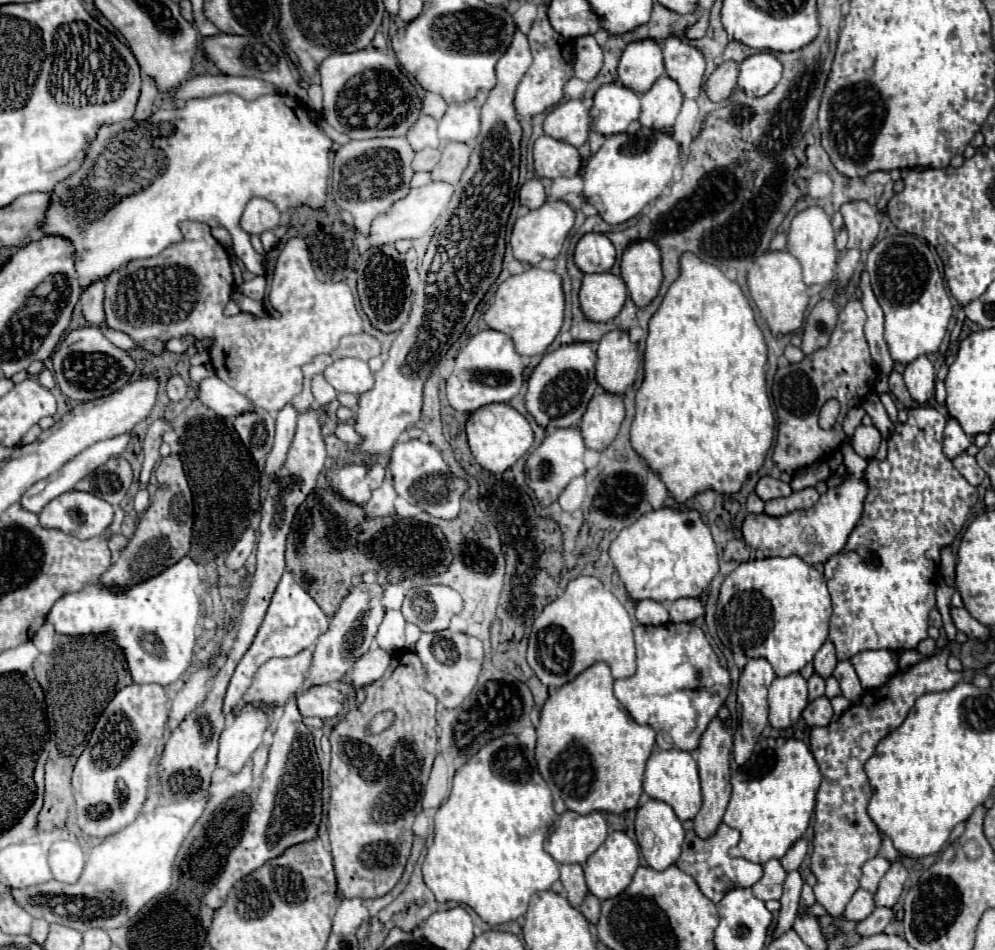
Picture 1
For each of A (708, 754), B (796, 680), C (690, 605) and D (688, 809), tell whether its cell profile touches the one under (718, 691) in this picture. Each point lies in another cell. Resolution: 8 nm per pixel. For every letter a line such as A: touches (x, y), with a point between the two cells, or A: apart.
A: touches (703, 732)
B: apart
C: touches (680, 621)
D: touches (673, 748)

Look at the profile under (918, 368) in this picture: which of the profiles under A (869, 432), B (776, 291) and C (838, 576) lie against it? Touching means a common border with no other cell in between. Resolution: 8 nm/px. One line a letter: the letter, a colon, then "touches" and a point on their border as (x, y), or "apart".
A: apart
B: apart
C: touches (921, 404)

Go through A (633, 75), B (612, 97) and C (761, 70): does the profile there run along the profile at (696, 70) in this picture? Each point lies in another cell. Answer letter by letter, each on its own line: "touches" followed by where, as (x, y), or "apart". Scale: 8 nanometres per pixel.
A: touches (663, 59)
B: apart
C: apart

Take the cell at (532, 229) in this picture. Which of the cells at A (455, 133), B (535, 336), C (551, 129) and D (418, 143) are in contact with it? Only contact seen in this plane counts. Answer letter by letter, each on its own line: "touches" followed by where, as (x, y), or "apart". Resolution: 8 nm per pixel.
A: apart
B: touches (533, 266)
C: apart
D: apart

